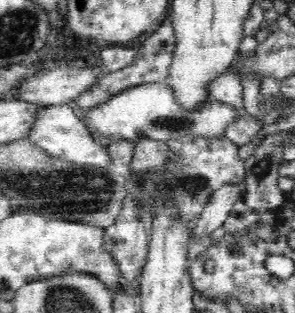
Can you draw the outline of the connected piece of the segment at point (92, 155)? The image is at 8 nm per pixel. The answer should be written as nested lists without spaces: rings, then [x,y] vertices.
[[[70,103],[43,106],[35,120],[35,126],[29,139],[43,148],[51,157],[57,157],[75,164],[93,165],[99,168],[110,168],[113,164],[108,146],[99,144],[93,133],[87,129],[83,120],[79,119]]]

